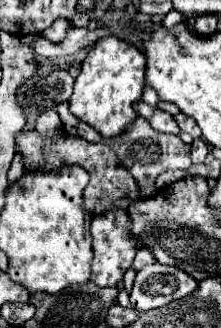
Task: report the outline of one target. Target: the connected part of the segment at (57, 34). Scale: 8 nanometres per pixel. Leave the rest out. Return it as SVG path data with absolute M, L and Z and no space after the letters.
M58 19L58 21L54 21L54 23L52 23L52 27L44 29L44 31L42 31L42 35L44 35L46 39L50 39L52 43L60 43L60 41L66 37L68 29L70 29L70 23L68 23L66 19Z

